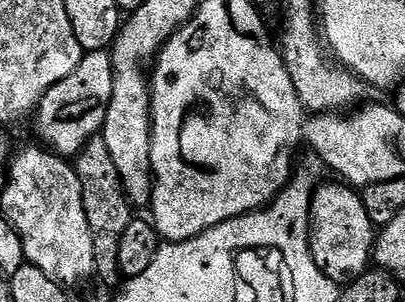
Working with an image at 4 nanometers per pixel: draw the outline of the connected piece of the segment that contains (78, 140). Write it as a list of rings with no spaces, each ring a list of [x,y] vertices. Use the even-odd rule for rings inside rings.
[[[110,52],[86,54],[77,71],[61,79],[61,83],[53,86],[41,99],[33,117],[35,129],[39,132],[38,140],[50,152],[57,153],[60,157],[74,158],[83,148],[83,144],[102,130],[109,99],[113,95],[114,78]]]

